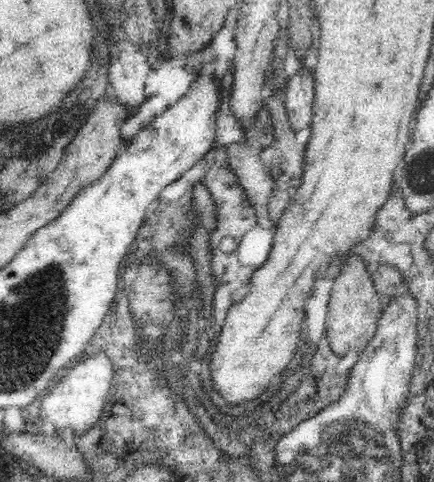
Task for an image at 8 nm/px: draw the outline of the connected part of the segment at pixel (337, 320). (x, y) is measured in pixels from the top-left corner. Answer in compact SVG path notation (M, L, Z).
M358 253L348 256L336 277L325 320L326 338L338 358L347 359L360 354L376 333L378 320L384 311L384 302L378 296L371 273Z

